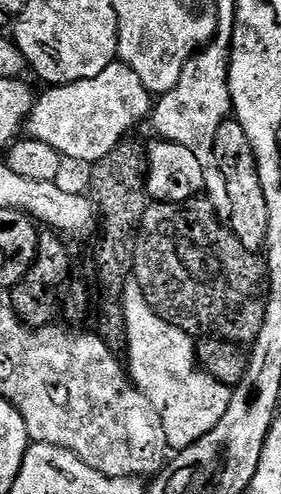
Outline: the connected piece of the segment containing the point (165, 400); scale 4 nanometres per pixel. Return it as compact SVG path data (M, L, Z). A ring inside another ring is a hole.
M124 289L120 294L122 324L128 342L128 373L140 392L146 394L158 410L167 430L169 447L186 449L217 428L229 412L233 400L230 387L202 369L197 356L197 343L188 332L174 326L158 315L144 300L144 308L136 308ZM148 316L156 324L148 324Z

